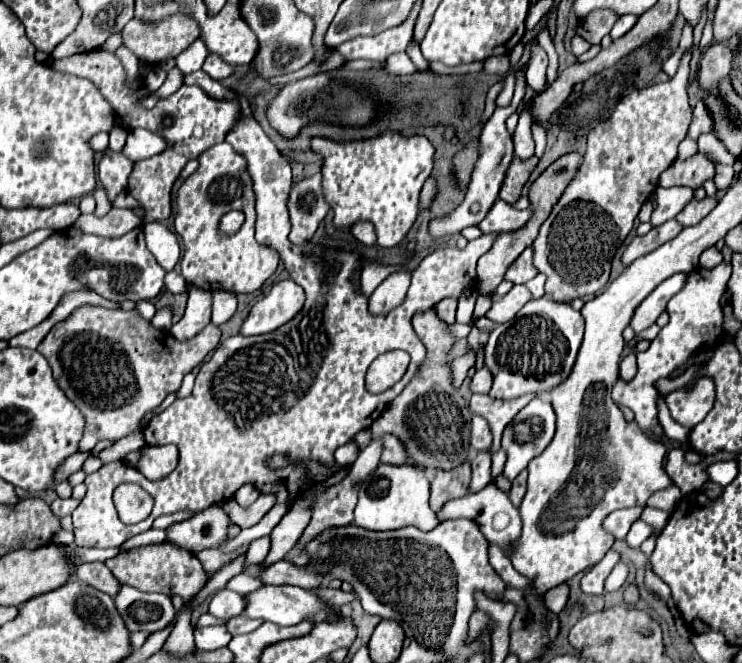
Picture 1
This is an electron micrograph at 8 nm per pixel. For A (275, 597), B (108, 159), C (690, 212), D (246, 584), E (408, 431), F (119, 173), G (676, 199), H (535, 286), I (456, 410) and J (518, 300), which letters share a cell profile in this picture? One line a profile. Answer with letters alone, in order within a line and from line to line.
A
B F
C
D
E I
G
H
J

